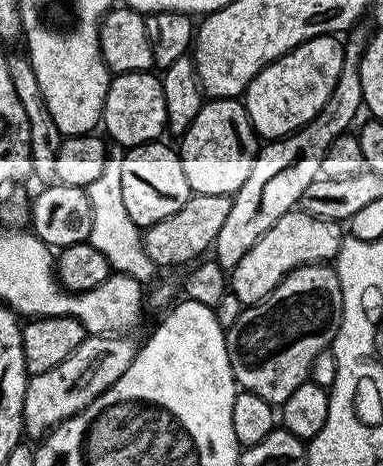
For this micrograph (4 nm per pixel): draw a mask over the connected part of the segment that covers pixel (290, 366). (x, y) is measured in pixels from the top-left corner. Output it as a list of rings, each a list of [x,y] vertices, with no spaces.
[[[304,263],[295,268],[269,296],[260,303],[248,304],[242,310],[239,321],[231,325],[225,332],[227,357],[233,370],[233,377],[244,390],[263,397],[263,401],[280,405],[309,379],[311,365],[319,353],[330,350],[337,330],[341,328],[343,313],[343,289],[337,276],[336,266],[329,263]]]

